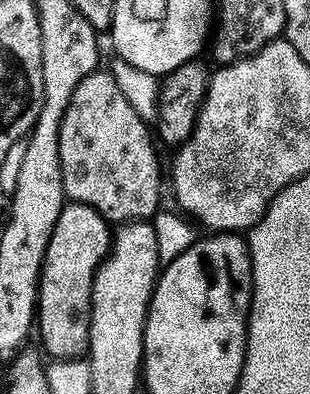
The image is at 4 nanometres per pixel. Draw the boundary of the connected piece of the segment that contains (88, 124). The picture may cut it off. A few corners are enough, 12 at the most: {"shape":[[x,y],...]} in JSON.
{"shape":[[112,72],[62,115],[65,198],[109,223],[161,208],[149,122]]}

